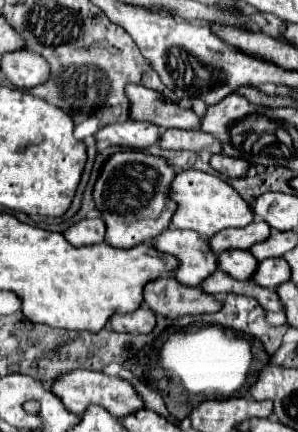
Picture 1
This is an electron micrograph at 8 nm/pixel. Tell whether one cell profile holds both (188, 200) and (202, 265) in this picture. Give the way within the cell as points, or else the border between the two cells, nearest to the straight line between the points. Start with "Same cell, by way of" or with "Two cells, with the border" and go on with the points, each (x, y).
Two cells, with the border (171, 227), (180, 230), (196, 231), (199, 235), (202, 235), (203, 237), (206, 237), (209, 240)

